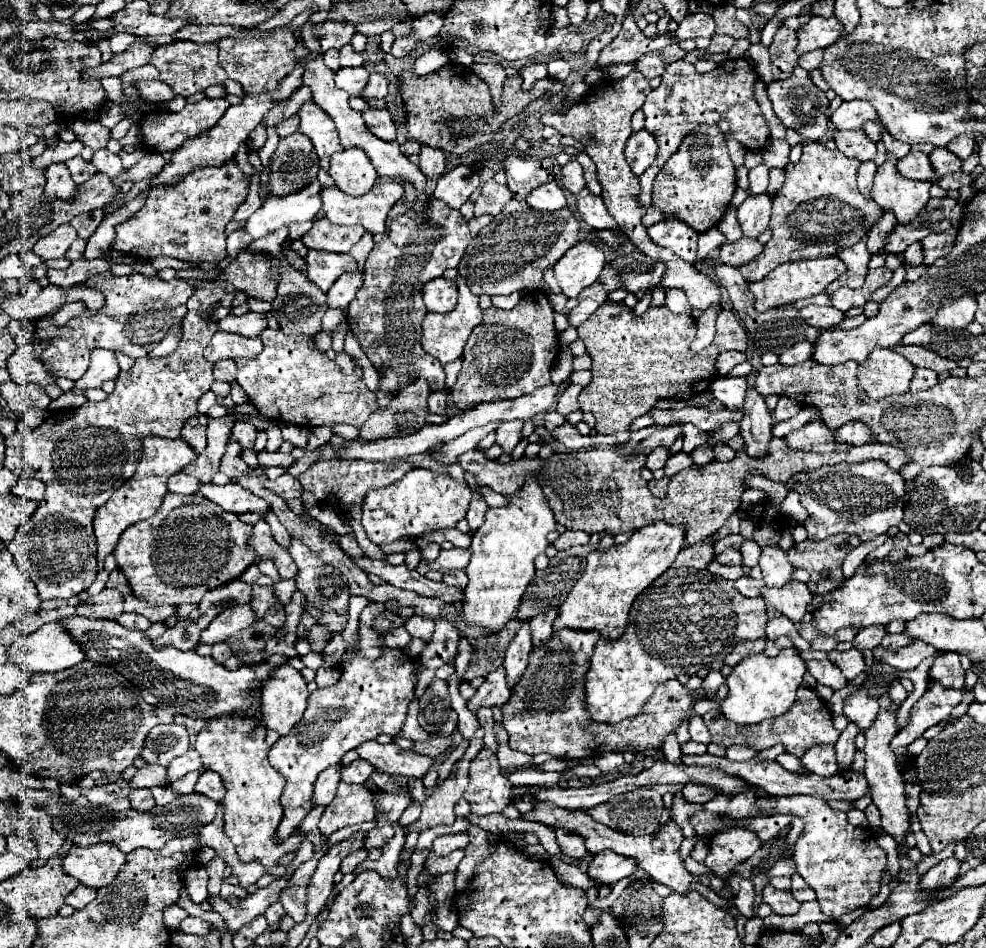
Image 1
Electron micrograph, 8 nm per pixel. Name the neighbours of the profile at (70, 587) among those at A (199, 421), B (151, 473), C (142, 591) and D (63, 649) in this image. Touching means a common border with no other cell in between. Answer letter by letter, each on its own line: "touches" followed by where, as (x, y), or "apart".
A: touches (185, 422)
B: touches (119, 487)
C: apart
D: apart

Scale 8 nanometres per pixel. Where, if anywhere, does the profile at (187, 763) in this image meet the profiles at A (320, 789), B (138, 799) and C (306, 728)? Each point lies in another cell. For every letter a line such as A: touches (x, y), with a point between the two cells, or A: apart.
A: apart
B: apart
C: apart

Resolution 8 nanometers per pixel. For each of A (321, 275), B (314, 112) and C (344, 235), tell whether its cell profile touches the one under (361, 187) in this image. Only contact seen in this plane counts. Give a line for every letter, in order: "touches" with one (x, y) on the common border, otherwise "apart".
A: apart
B: touches (331, 157)
C: apart

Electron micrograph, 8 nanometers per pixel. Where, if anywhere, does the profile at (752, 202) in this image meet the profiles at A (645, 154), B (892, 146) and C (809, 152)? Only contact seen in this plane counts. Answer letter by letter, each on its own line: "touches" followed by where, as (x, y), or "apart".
A: apart
B: apart
C: touches (770, 212)

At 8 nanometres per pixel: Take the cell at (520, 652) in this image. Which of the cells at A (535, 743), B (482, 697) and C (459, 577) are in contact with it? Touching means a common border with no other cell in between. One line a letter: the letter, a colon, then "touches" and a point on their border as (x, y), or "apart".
A: touches (524, 668)
B: touches (505, 676)
C: apart

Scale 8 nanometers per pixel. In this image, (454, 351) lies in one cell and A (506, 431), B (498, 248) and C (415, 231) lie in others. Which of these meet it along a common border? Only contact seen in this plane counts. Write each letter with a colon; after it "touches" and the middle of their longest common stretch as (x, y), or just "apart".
A: apart
B: touches (468, 284)
C: touches (423, 347)

